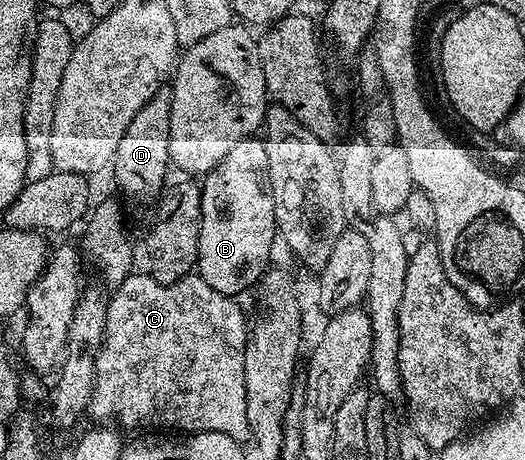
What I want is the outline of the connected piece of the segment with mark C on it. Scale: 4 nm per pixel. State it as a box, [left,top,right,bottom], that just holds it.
[87,272,250,444]

